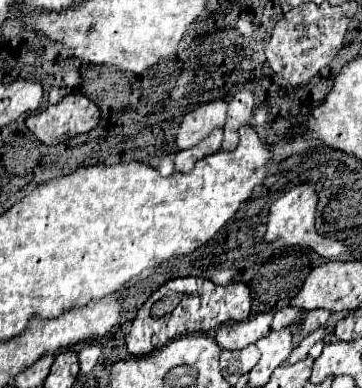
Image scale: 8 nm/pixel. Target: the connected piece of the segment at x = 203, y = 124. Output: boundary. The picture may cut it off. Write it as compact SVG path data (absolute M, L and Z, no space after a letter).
M213 100L213 102L197 106L183 118L181 126L177 128L175 144L179 146L179 150L193 148L213 128L225 126L225 118L227 118L227 102L225 100Z

